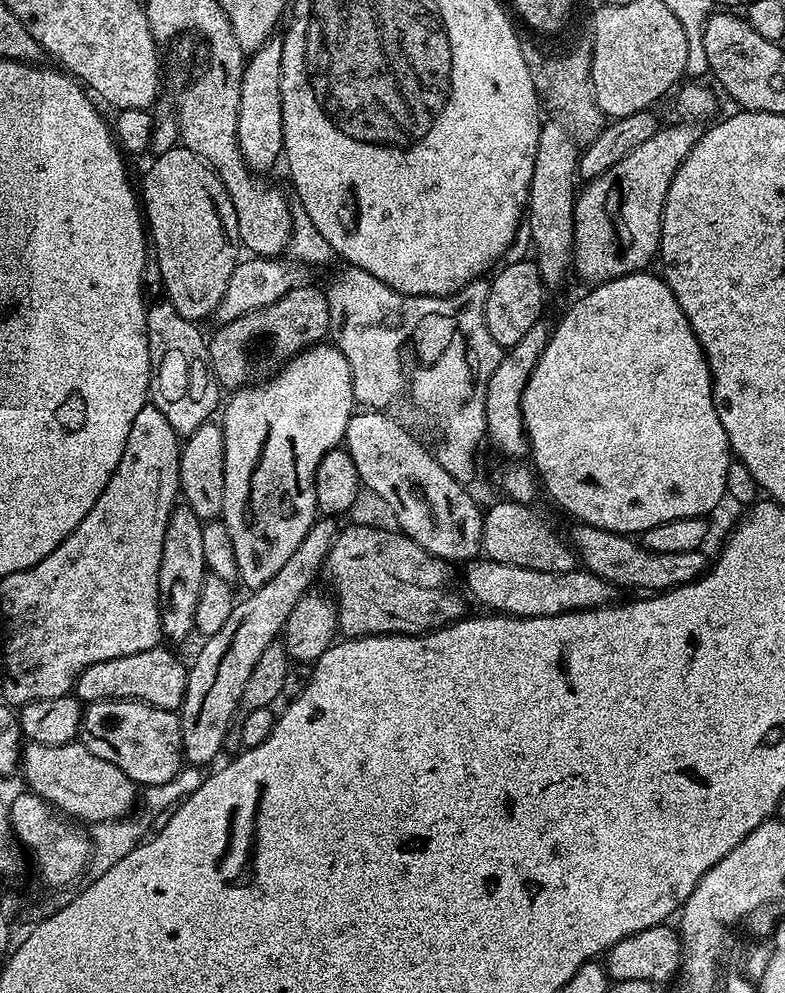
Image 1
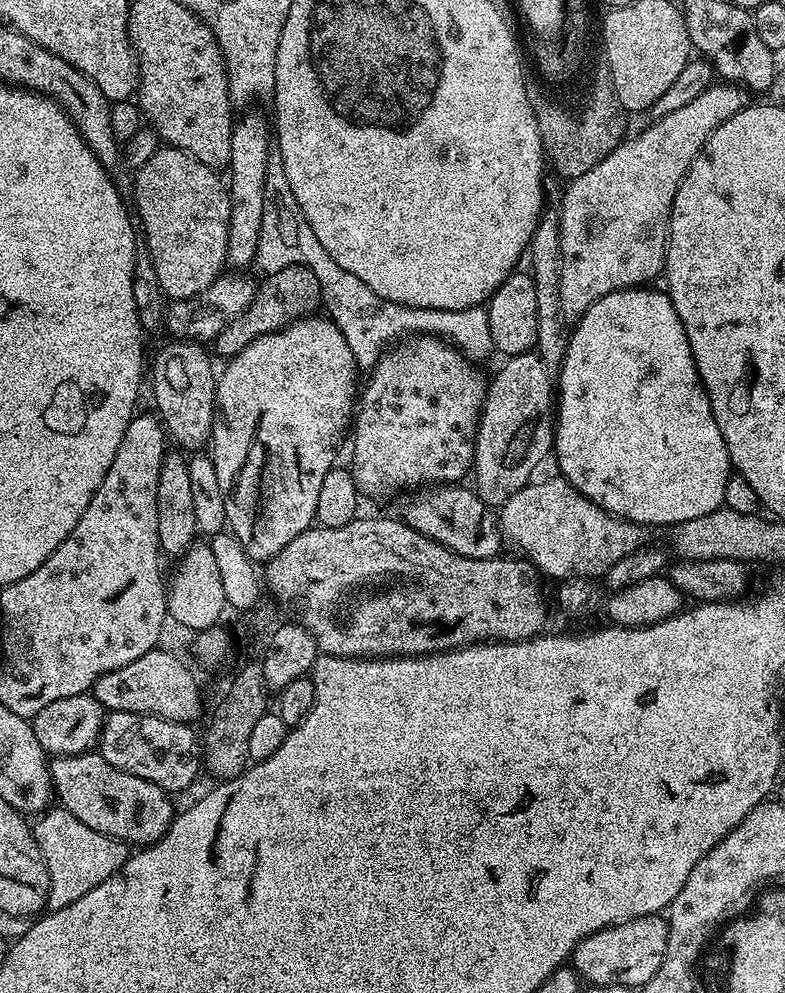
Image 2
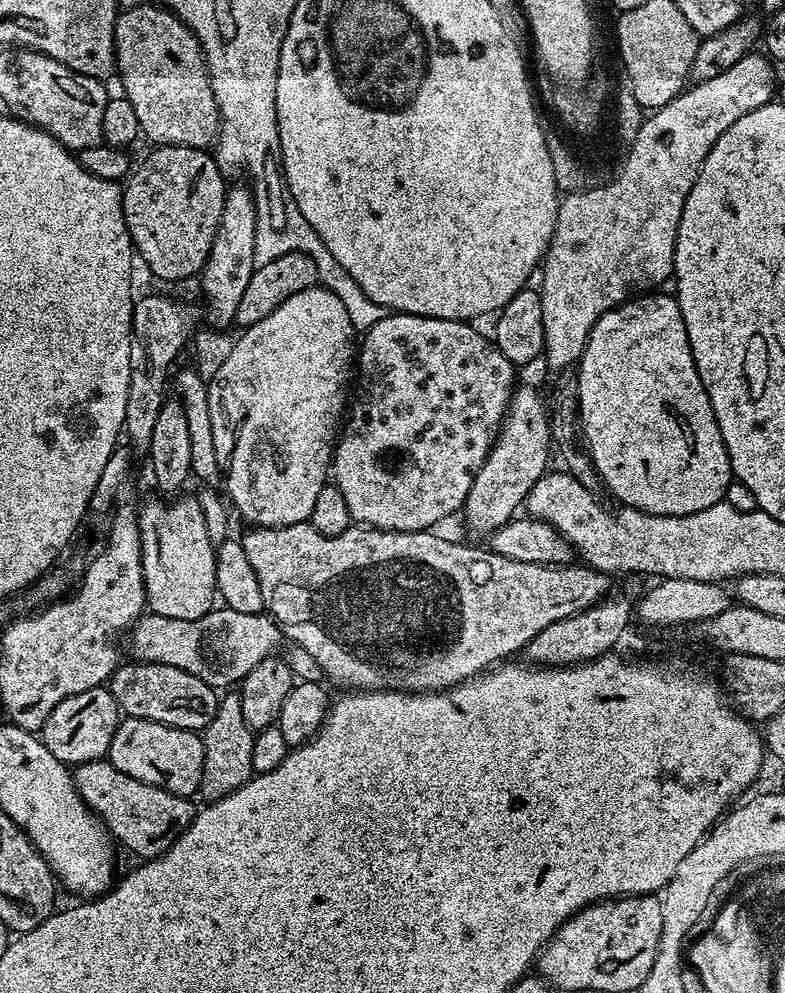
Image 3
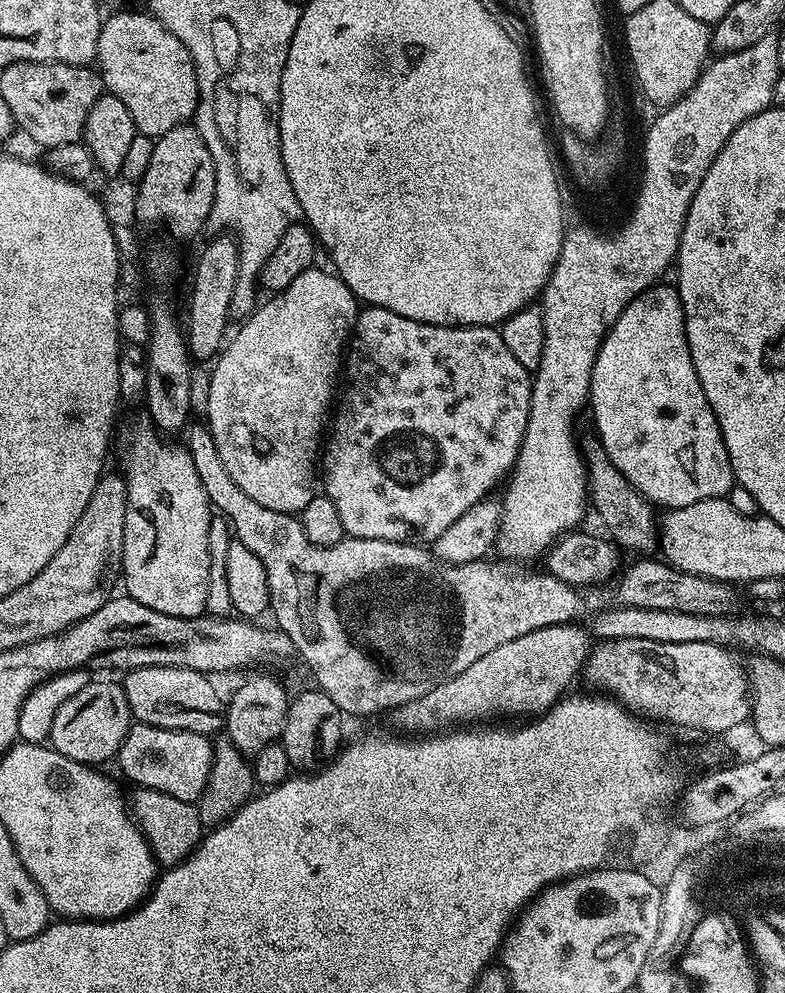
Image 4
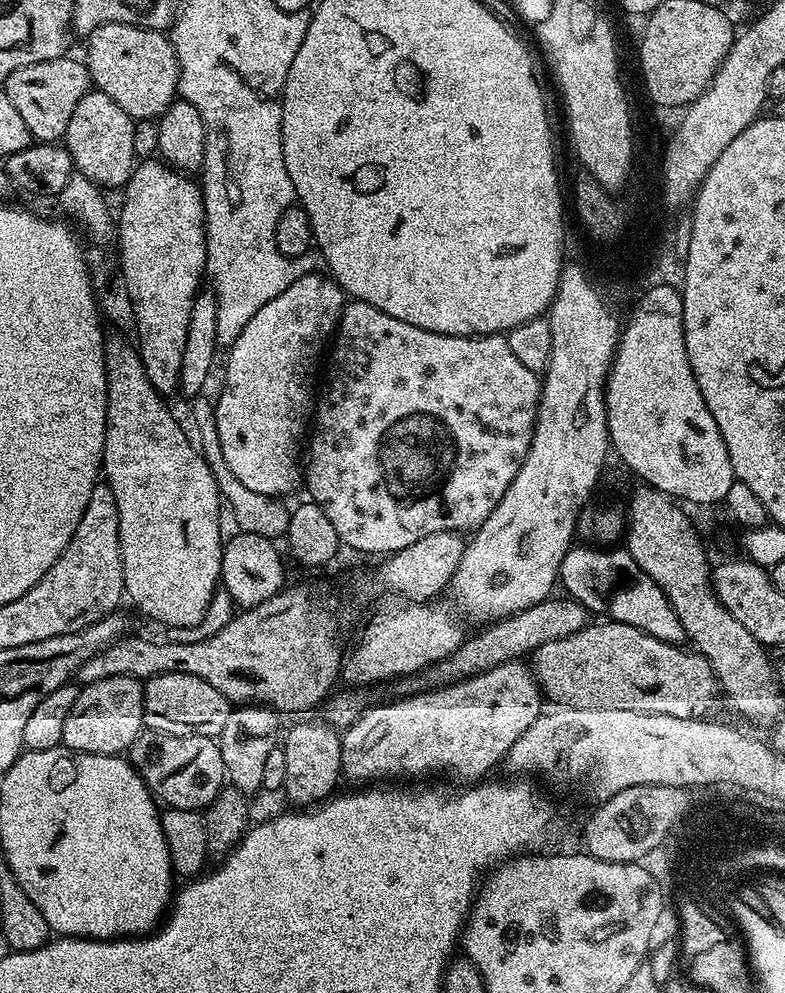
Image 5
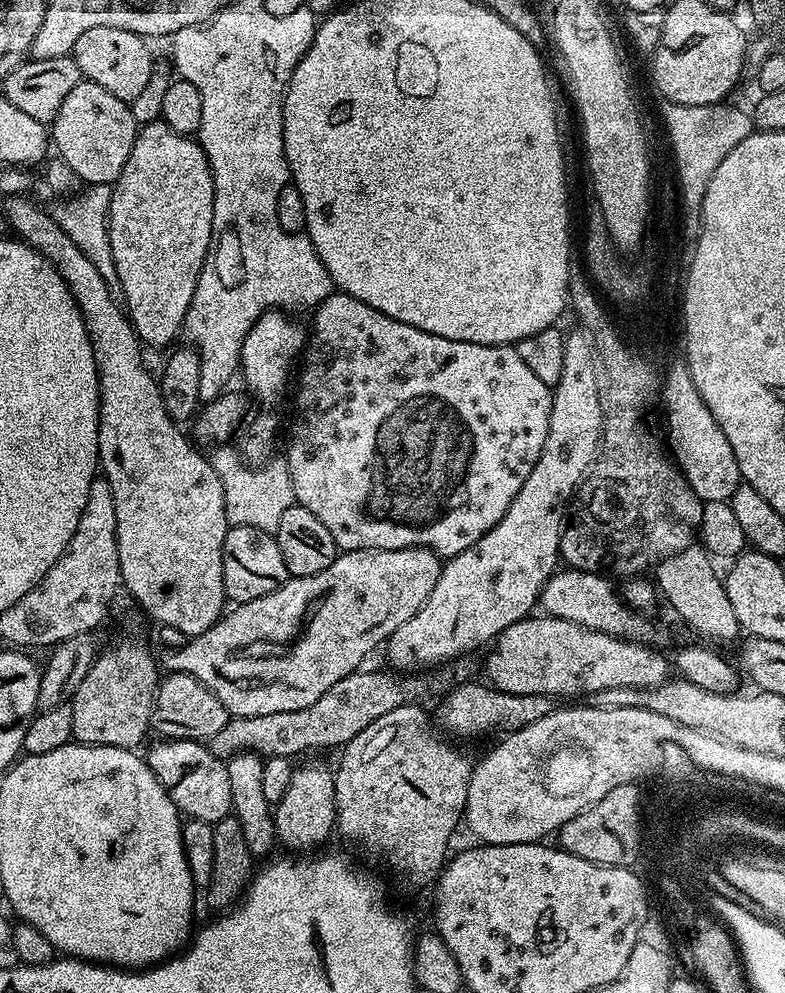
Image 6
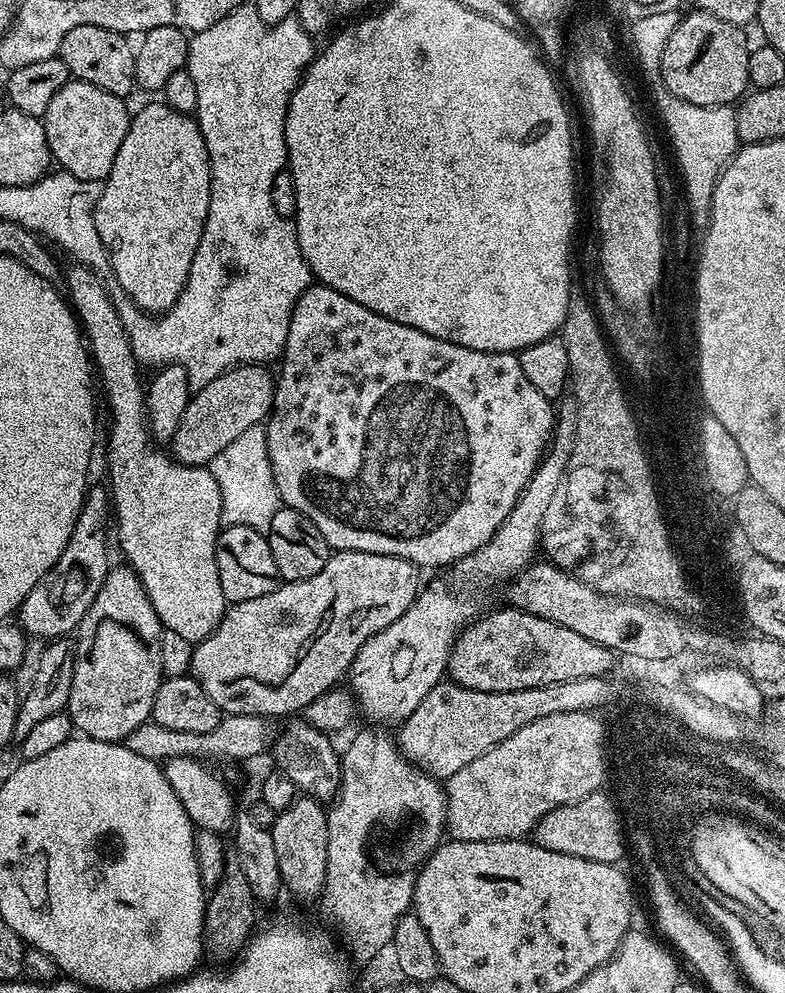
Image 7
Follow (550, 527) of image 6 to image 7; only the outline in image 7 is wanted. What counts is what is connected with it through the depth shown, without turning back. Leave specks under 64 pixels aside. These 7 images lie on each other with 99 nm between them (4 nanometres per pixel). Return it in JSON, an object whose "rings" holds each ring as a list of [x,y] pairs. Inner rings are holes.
{"rings":[[[568,406],[561,412],[559,409],[546,455],[494,538],[490,538],[490,542],[469,556],[456,561],[443,573],[445,576],[429,584],[427,581],[406,614],[402,614],[398,622],[390,622],[386,630],[374,634],[362,646],[362,650],[358,650],[356,661],[350,669],[350,692],[361,717],[365,716],[368,722],[380,726],[399,725],[410,714],[414,714],[414,710],[418,710],[418,702],[422,702],[422,698],[426,698],[426,694],[430,694],[430,690],[434,690],[434,686],[445,679],[452,648],[464,629],[485,611],[488,591],[503,580],[508,582],[519,576],[537,559],[548,511],[552,504],[557,503],[565,475],[572,463],[572,441],[575,438],[575,407]]]}

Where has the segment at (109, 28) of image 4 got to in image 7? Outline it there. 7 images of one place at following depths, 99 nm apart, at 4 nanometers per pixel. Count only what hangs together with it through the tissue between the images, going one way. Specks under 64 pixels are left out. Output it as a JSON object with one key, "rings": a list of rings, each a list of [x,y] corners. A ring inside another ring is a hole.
{"rings":[[[74,26],[58,53],[60,60],[66,62],[69,73],[77,80],[85,80],[110,94],[126,97],[137,87],[136,54],[133,45],[128,45],[129,37],[122,32],[102,30],[102,26]]]}

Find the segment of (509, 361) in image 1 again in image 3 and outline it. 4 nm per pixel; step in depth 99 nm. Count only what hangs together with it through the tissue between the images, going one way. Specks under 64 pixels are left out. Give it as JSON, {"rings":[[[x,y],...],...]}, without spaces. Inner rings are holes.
{"rings":[[[520,386],[513,391],[504,423],[500,425],[486,462],[474,478],[474,486],[470,486],[470,494],[462,509],[462,516],[468,519],[474,531],[491,534],[507,524],[519,513],[516,512],[519,508],[521,511],[534,482],[545,476],[549,467],[548,452],[550,456],[553,447],[549,411],[545,397],[543,400],[534,389]]]}

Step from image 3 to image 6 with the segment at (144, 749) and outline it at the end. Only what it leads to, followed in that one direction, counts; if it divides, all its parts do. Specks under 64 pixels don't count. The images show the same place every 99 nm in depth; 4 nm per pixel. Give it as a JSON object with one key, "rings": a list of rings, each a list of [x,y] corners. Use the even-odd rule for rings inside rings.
{"rings":[[[164,738],[159,742],[161,744],[154,745],[146,752],[146,759],[160,785],[168,791],[168,797],[174,802],[176,809],[185,817],[211,825],[229,816],[232,799],[227,763],[212,753],[205,743],[197,740]]]}

